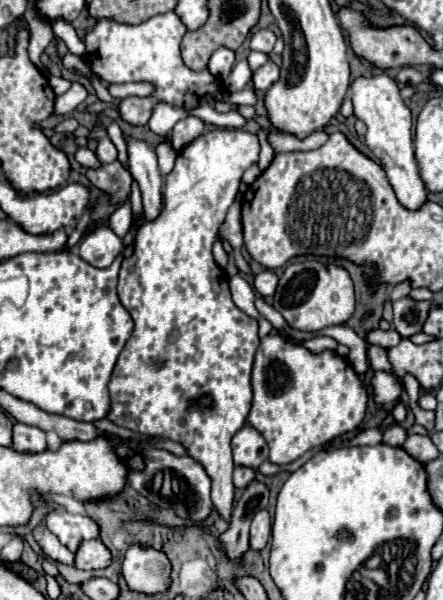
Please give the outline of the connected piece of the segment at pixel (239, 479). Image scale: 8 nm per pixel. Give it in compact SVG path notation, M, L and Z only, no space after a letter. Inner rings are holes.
M244 466L234 468L234 486L236 488L246 488L254 478L256 478L256 472L252 468L244 468Z

